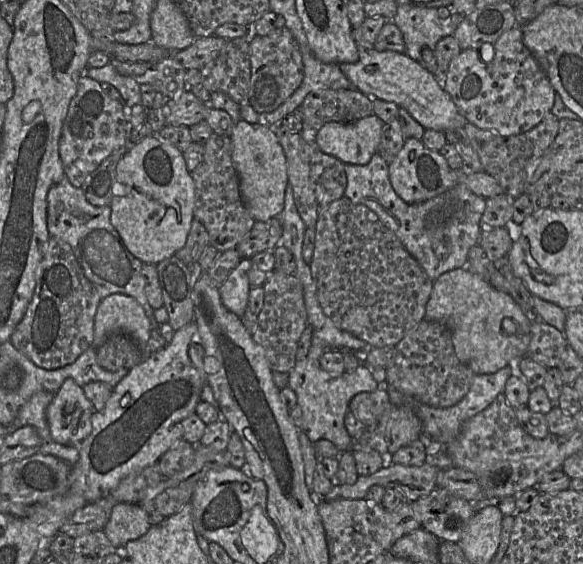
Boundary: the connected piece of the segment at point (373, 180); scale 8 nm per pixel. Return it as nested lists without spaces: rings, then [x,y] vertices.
[[[375,153],[366,165],[345,164],[347,186],[344,196],[371,209],[417,260],[428,277],[435,280],[447,271],[464,268],[470,249],[478,244],[486,200],[459,183],[432,199],[407,203],[394,191],[388,163]]]

